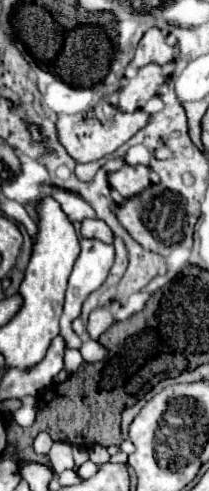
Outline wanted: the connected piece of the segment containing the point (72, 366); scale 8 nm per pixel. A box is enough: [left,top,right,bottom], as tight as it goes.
[64,350,84,372]

